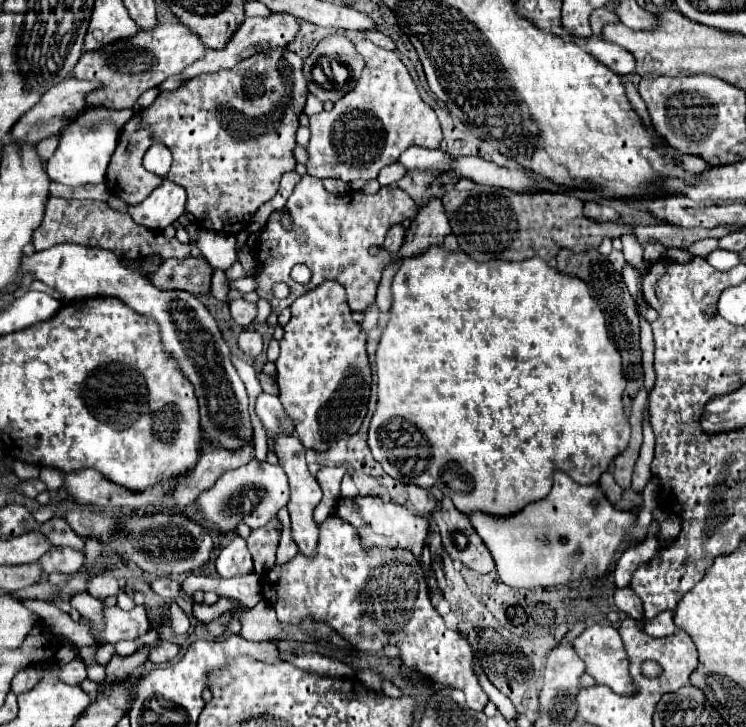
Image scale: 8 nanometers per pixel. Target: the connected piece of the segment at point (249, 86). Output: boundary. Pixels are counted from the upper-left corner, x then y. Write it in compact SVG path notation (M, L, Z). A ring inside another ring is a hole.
M272 49L270 53L258 53L244 59L228 71L198 75L174 93L160 93L148 109L136 111L134 117L122 127L118 147L108 165L106 187L128 205L136 205L144 201L152 189L160 187L164 179L168 179L186 189L186 211L194 215L198 227L222 235L240 233L250 225L258 207L278 193L282 175L292 171L296 165L292 149L296 145L298 115L304 109L308 93L302 63L304 59L288 49ZM156 141L164 143L172 151L174 161L168 177L158 177L142 165L146 149Z

